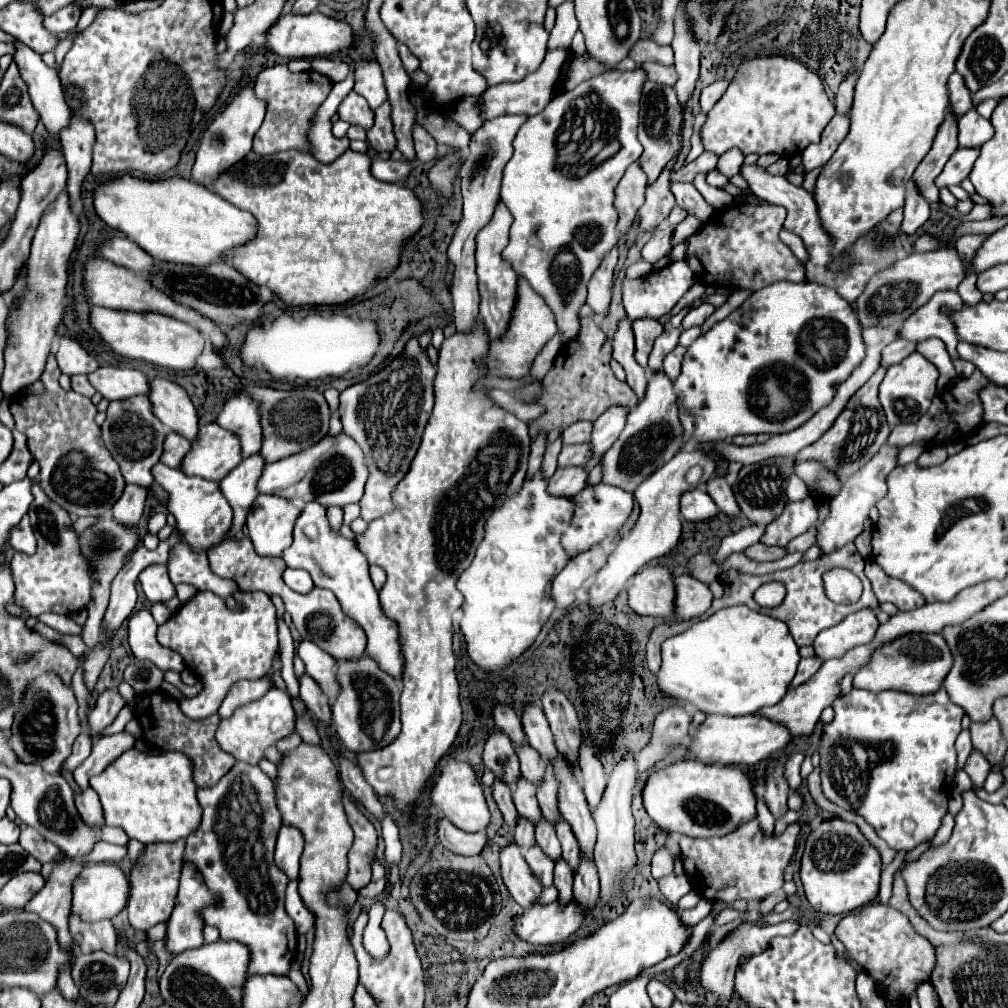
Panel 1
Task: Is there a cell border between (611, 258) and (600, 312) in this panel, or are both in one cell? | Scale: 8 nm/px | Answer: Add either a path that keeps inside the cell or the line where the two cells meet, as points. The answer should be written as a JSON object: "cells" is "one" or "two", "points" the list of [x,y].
{"cells":"one","points":[[602,285]]}

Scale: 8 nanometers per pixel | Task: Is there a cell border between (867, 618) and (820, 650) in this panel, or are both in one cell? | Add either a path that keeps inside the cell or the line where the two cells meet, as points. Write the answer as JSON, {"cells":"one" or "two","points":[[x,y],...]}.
{"cells":"one","points":[[836,637],[821,650]]}

